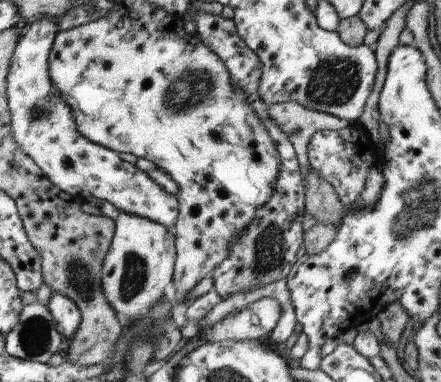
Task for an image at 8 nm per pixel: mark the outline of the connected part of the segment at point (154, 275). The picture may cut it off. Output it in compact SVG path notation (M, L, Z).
M95 197L83 199L82 210L92 215L107 216L115 222L110 250L102 263L102 292L106 300L117 315L122 314L129 322L146 316L162 300L166 286L173 280L176 258L174 231L150 218L122 212L108 200Z

